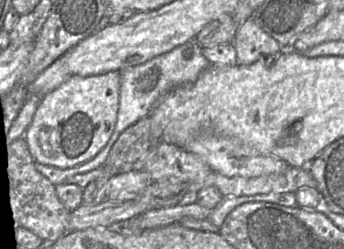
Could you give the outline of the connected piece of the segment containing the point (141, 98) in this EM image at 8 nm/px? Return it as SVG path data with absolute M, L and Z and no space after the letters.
M191 40L143 64L129 67L123 71L120 71L119 73L121 85L117 122L114 131L105 147L89 161L68 169L60 169L35 162L36 169L42 175L44 175L54 186L57 186L64 183L68 178L72 176L85 174L100 168L107 160L107 157L119 136L128 127L134 125L142 118L149 116L157 102L168 91L175 87L196 81L199 75L210 65L210 62L202 53L202 47L197 42L195 42L195 40Z

